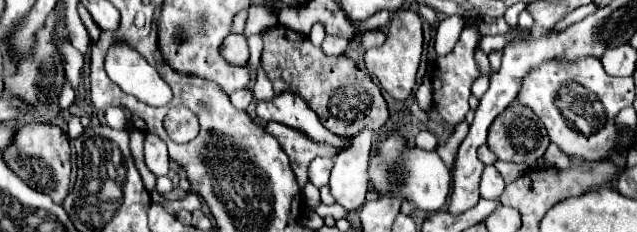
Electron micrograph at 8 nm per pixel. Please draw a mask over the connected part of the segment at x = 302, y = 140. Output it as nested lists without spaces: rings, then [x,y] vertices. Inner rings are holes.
[[[265,123],[265,129],[277,137],[277,141],[281,143],[281,149],[287,153],[289,161],[291,161],[291,169],[299,181],[299,187],[305,187],[307,183],[307,167],[309,163],[323,155],[323,157],[333,157],[337,155],[337,151],[331,145],[325,143],[315,143],[313,139],[309,139],[305,133],[287,127],[283,123]]]

